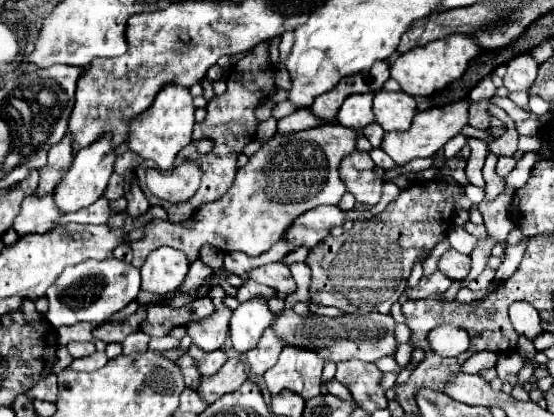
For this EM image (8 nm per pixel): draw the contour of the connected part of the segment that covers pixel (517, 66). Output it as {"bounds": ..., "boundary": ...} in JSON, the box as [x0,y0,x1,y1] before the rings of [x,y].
{"bounds":[503,54,537,92],"boundary":[[[529,54],[515,56],[507,64],[507,74],[503,76],[503,86],[513,92],[513,90],[529,90],[531,84],[535,82],[537,74],[537,62]]]}

